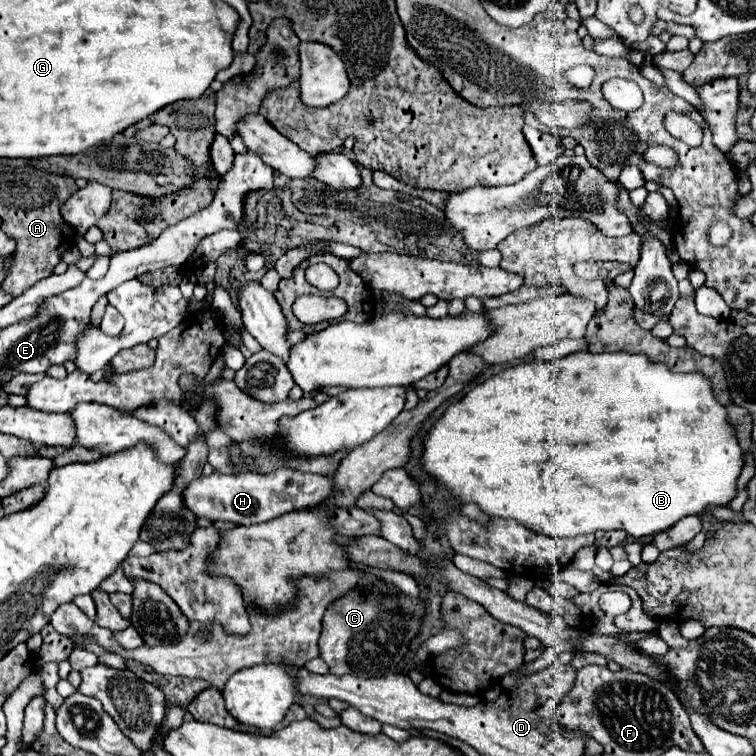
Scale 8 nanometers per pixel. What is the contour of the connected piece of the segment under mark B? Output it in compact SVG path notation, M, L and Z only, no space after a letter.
M575 352L555 362L537 360L511 366L475 386L459 402L451 404L437 420L433 430L425 436L423 468L439 482L443 482L447 490L451 490L451 494L459 498L461 504L477 502L485 514L517 520L537 534L547 534L553 538L573 538L579 534L593 534L595 530L625 530L629 536L641 538L663 532L685 516L701 516L707 506L729 506L729 502L737 496L737 478L743 468L743 450L737 442L735 428L729 422L727 410L715 398L711 380L705 374L677 374L671 372L669 366L661 362L651 362L647 356L641 354Z

